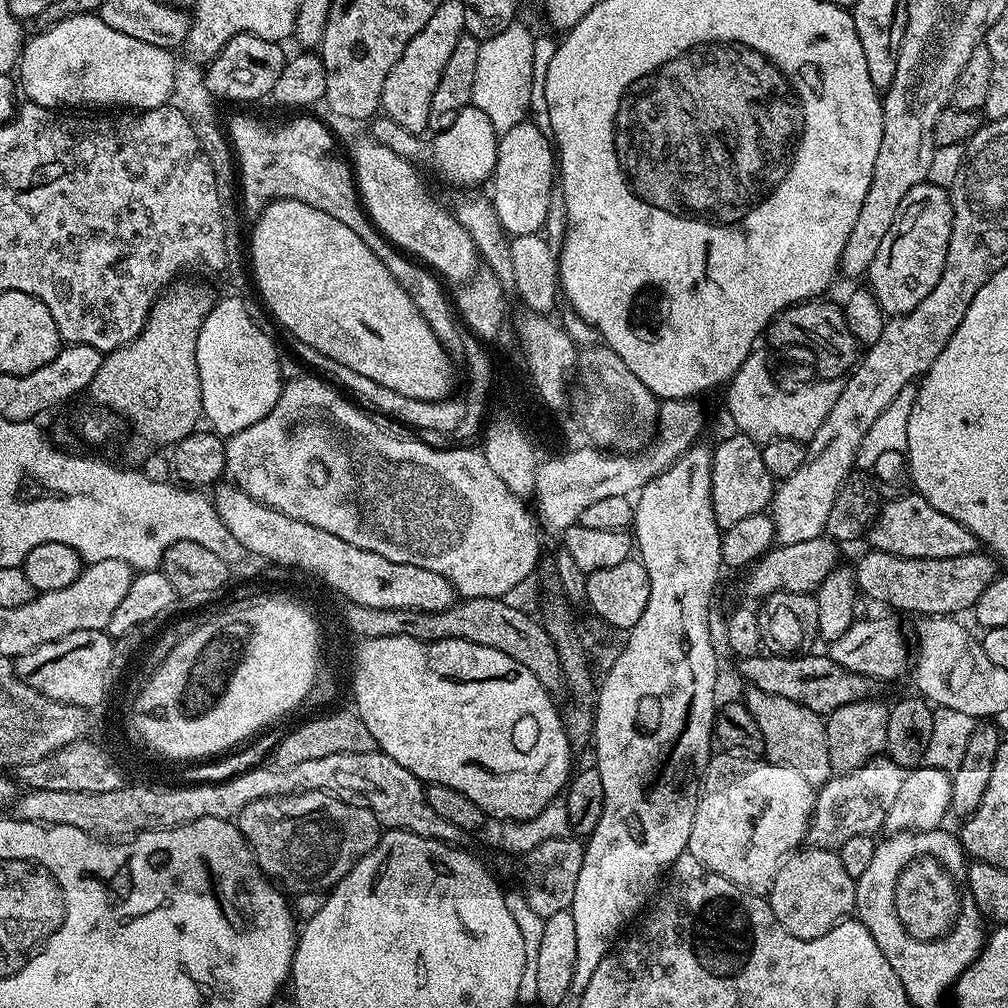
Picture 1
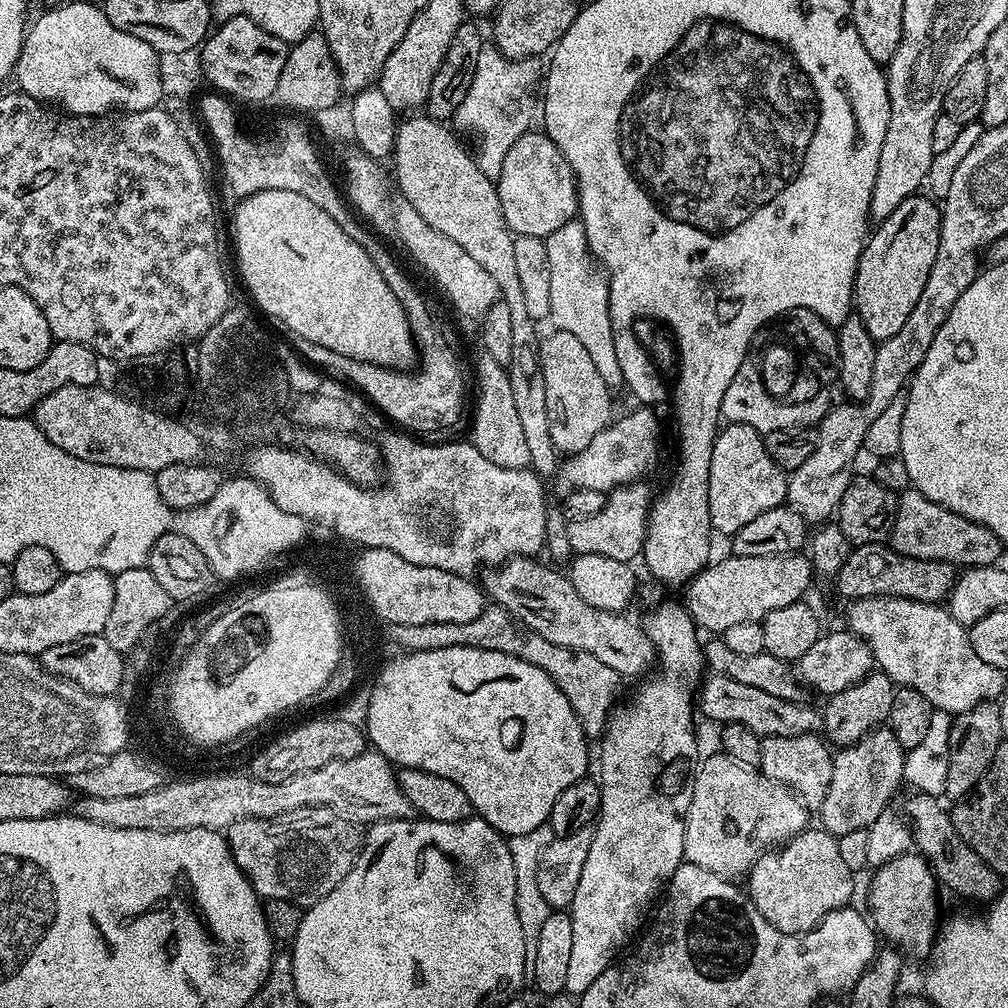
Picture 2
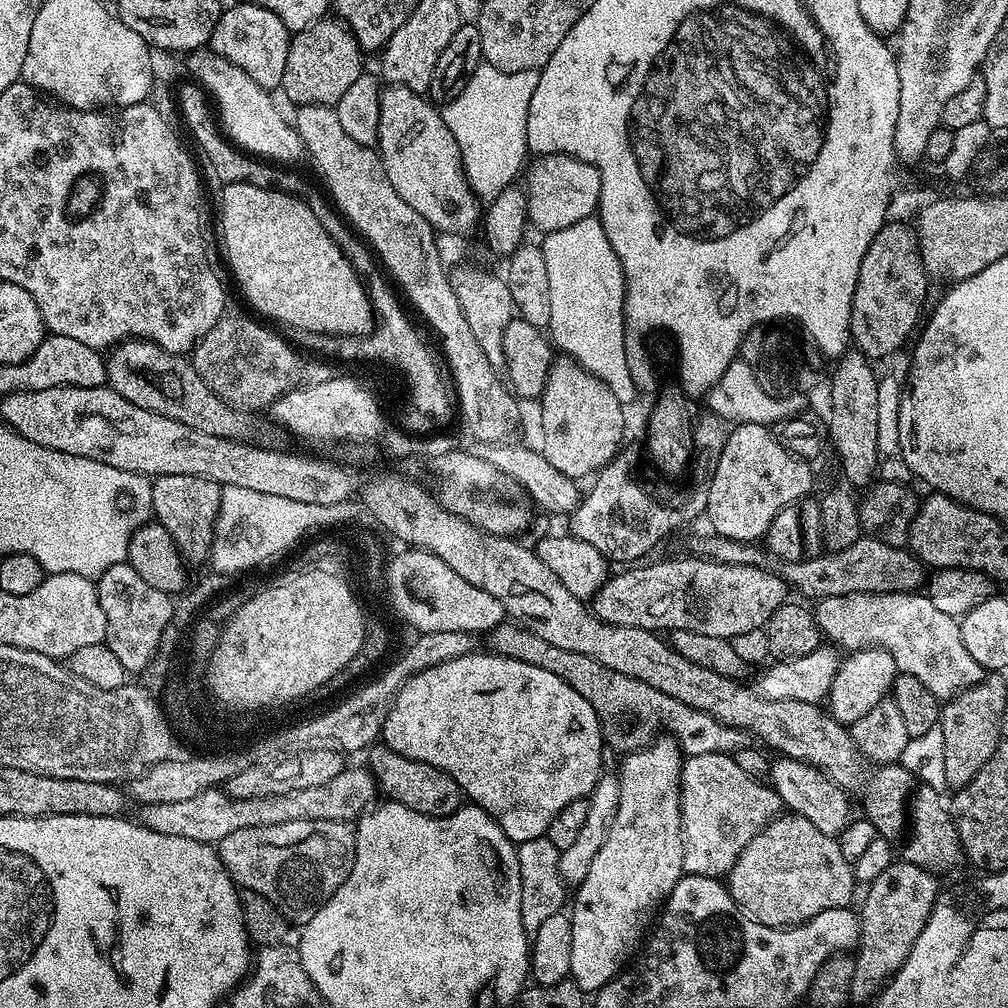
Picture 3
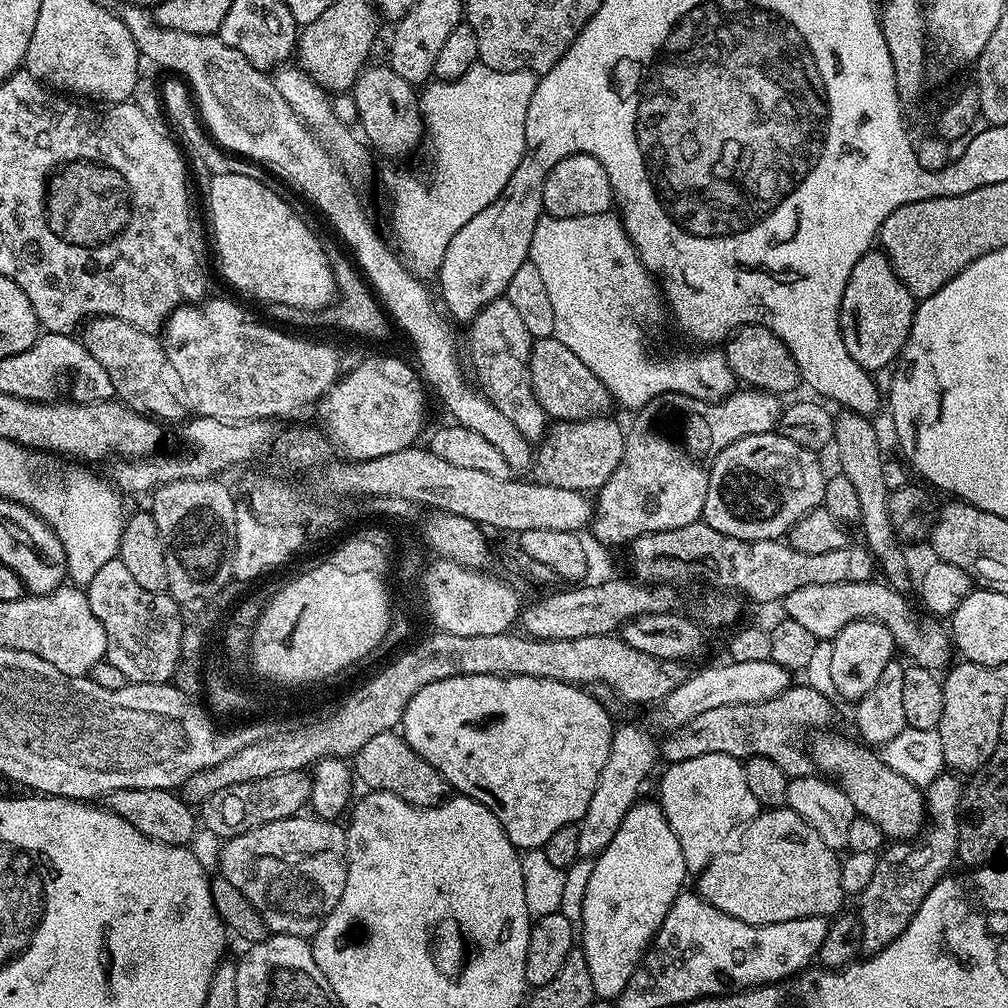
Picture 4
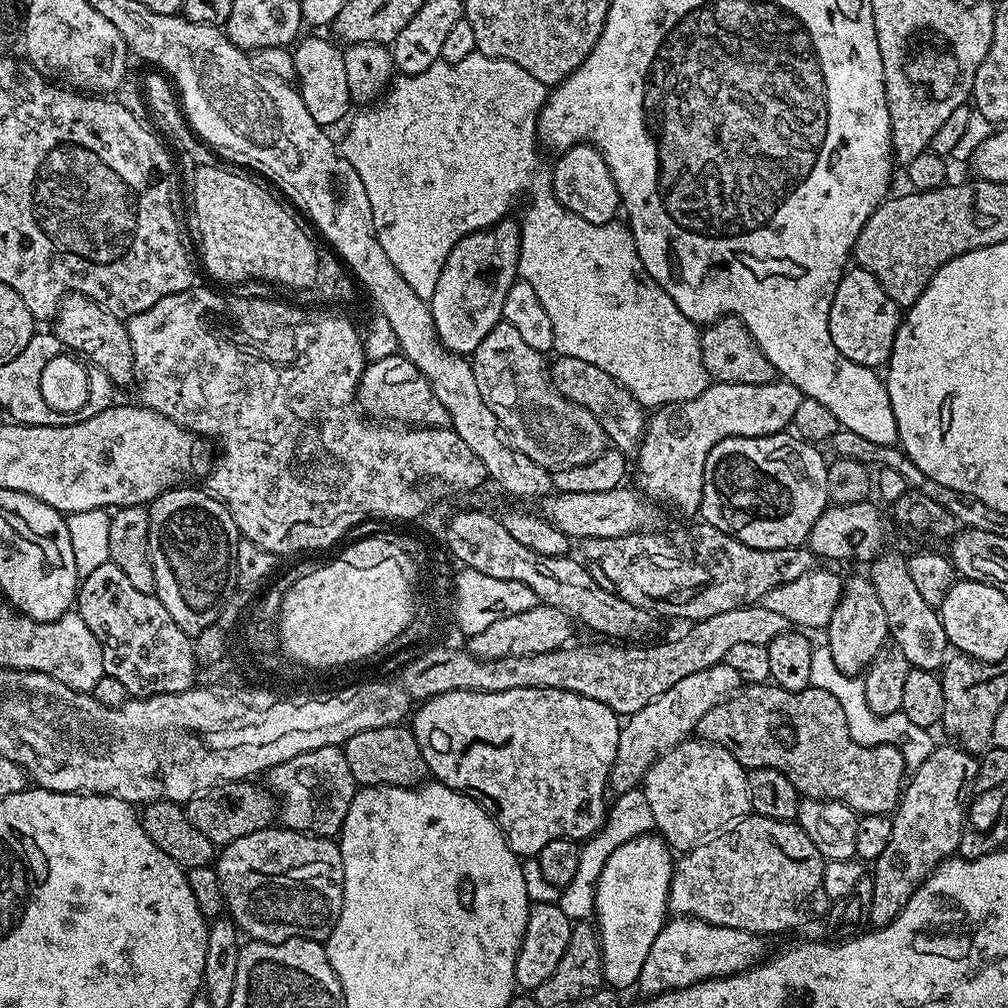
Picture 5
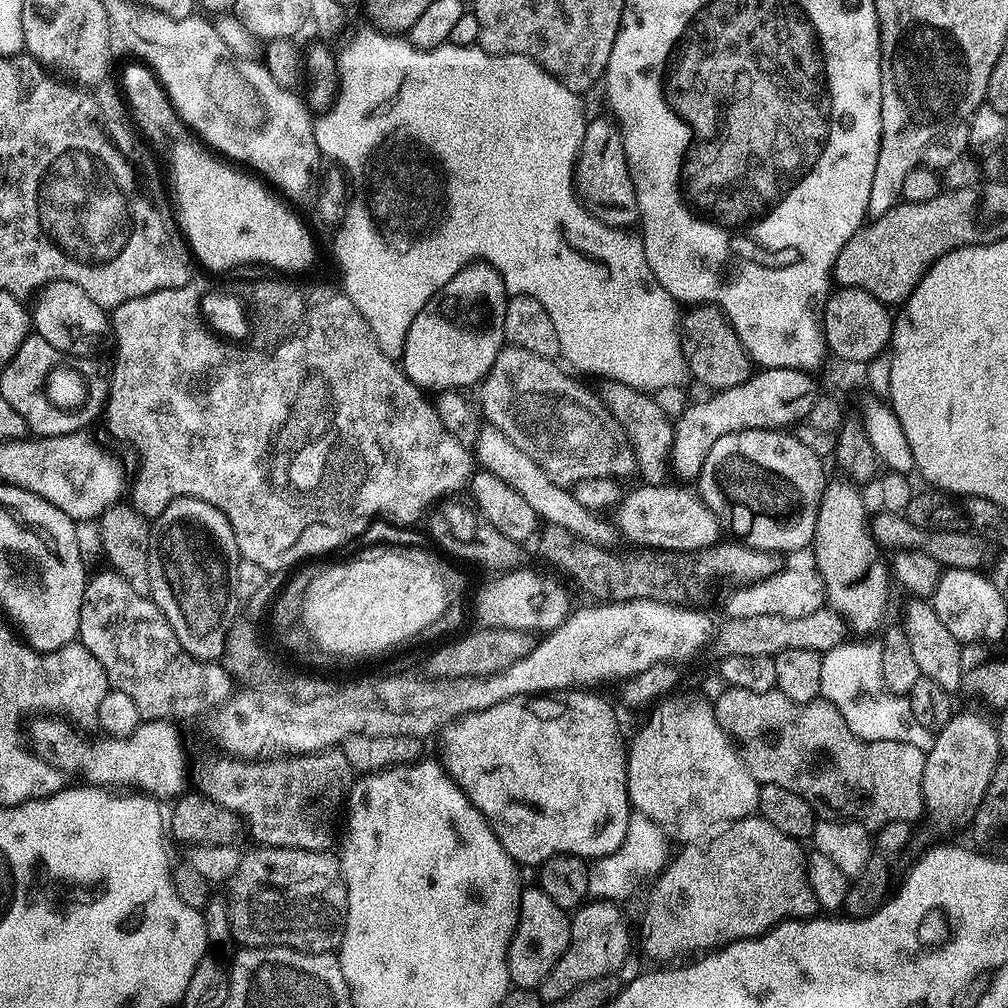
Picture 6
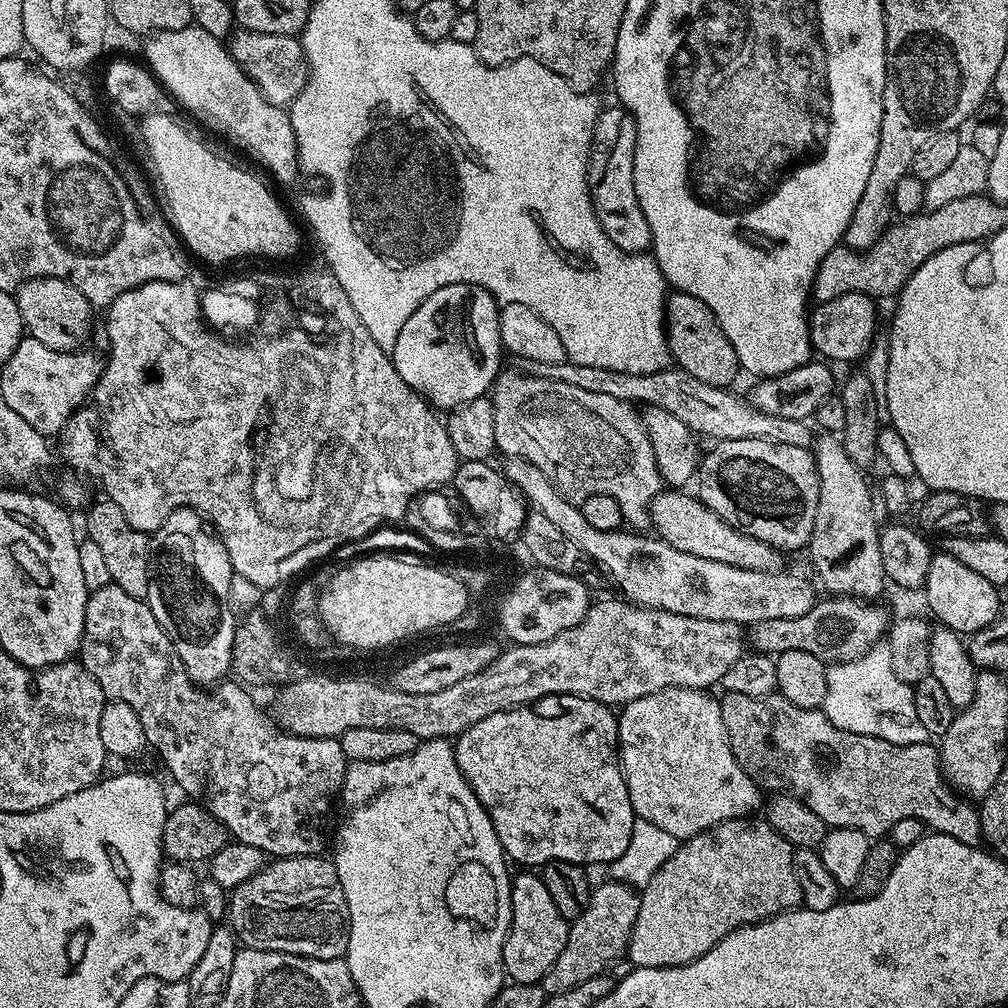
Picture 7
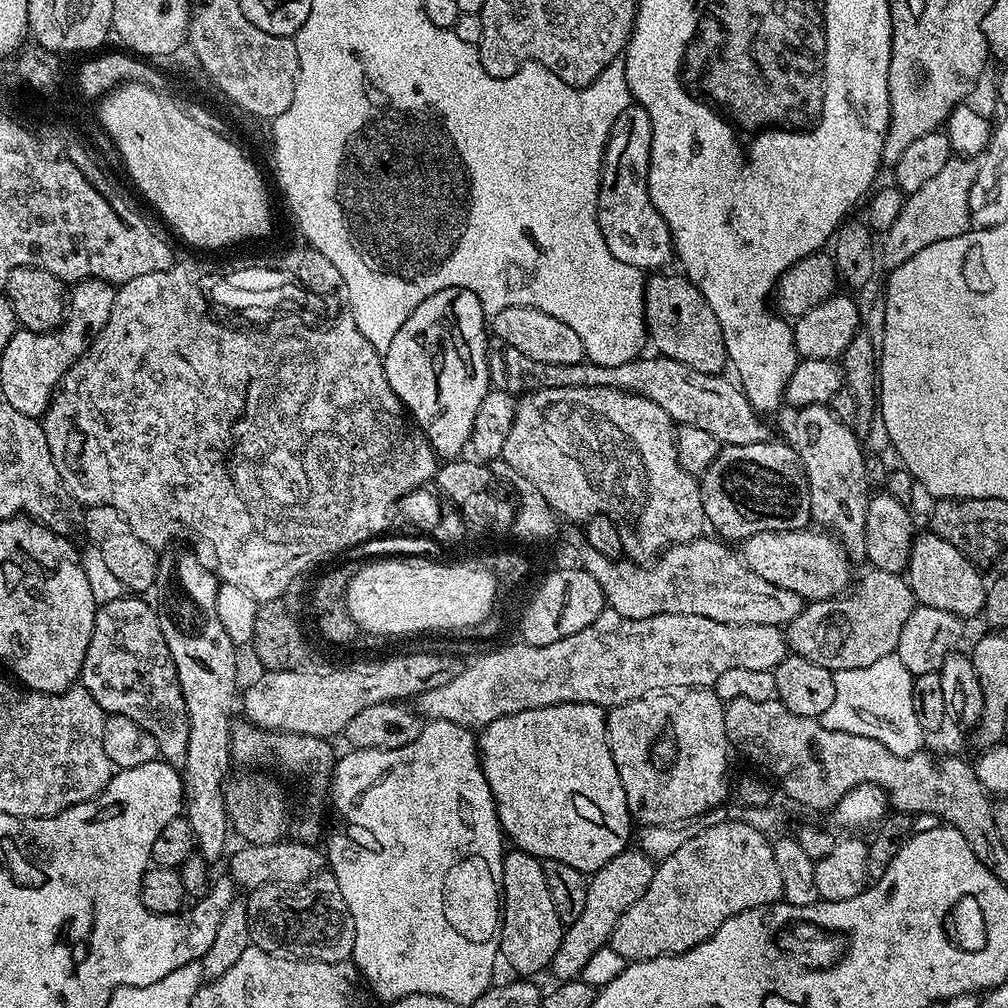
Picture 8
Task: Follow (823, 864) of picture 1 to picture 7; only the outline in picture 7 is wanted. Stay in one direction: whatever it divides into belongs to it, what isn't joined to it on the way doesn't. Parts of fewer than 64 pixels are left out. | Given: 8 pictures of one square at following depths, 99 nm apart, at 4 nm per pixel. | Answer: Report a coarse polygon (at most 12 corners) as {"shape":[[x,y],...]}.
{"shape":[[763,818],[683,841],[640,892],[627,959],[689,964],[801,907]]}

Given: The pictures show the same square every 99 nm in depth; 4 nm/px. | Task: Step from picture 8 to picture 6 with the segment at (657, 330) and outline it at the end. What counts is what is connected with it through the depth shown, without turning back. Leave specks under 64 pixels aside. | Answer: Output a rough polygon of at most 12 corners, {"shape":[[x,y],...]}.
{"shape":[[715,304],[683,313],[689,377],[721,392],[751,378],[754,361]]}

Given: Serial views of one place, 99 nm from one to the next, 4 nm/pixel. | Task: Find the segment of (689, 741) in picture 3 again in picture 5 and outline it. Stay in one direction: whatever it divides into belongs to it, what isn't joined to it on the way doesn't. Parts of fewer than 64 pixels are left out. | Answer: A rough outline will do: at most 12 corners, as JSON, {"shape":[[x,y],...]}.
{"shape":[[741,687],[695,735],[801,797],[895,812],[906,765],[838,698]]}

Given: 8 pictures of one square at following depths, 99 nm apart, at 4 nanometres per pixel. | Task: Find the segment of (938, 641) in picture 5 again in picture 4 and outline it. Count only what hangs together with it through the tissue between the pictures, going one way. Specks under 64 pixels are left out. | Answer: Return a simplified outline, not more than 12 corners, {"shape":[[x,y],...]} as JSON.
{"shape":[[835,417],[839,475],[862,509],[863,547],[907,593],[908,560],[888,509],[885,453],[871,419]]}

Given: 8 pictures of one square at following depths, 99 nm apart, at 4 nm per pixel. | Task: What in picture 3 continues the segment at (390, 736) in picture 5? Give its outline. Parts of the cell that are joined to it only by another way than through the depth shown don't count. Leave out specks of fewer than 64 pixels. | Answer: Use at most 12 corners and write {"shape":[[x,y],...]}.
{"shape":[[377,742],[366,767],[388,800],[449,816],[464,791],[426,762]]}

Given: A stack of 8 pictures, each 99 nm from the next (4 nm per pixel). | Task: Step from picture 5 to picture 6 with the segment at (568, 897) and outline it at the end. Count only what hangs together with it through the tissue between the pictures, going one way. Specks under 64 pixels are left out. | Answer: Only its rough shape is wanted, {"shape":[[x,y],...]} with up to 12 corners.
{"shape":[[633,811],[624,841],[588,866],[587,895],[622,902],[670,859],[670,837]]}

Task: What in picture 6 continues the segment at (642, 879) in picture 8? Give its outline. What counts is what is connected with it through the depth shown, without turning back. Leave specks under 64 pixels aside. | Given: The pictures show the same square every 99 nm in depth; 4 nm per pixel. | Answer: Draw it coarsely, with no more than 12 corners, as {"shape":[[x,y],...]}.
{"shape":[[589,899],[571,913],[570,942],[540,983],[541,1001],[619,973],[619,903]]}

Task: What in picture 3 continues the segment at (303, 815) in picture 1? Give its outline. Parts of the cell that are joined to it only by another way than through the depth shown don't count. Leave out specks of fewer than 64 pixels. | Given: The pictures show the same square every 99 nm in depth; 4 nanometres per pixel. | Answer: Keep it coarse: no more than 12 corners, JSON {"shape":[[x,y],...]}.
{"shape":[[343,820],[234,830],[224,869],[303,926],[346,882]]}

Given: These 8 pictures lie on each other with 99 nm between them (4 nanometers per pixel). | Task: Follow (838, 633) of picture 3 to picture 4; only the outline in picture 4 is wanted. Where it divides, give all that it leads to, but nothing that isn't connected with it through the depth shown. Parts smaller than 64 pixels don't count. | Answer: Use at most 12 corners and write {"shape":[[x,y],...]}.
{"shape":[[876,583],[802,586],[783,615],[831,640],[877,620],[915,667],[947,669],[949,633]]}

